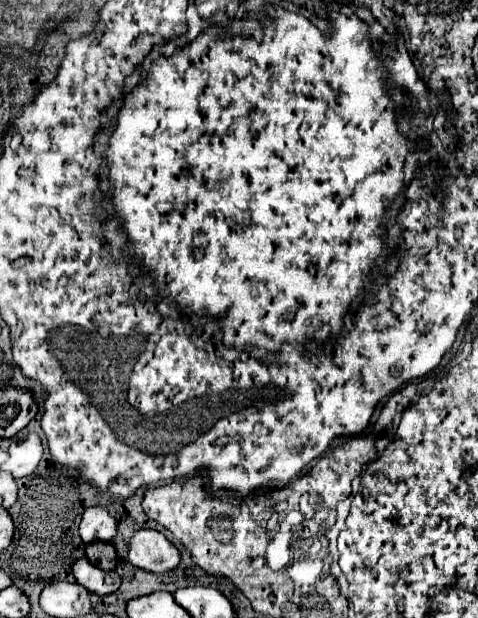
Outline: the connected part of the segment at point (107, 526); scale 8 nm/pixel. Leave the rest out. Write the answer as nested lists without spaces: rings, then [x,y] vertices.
[[[94,506],[84,510],[80,520],[80,538],[84,544],[98,540],[110,542],[114,536],[116,536],[116,518],[112,518],[106,508]]]

